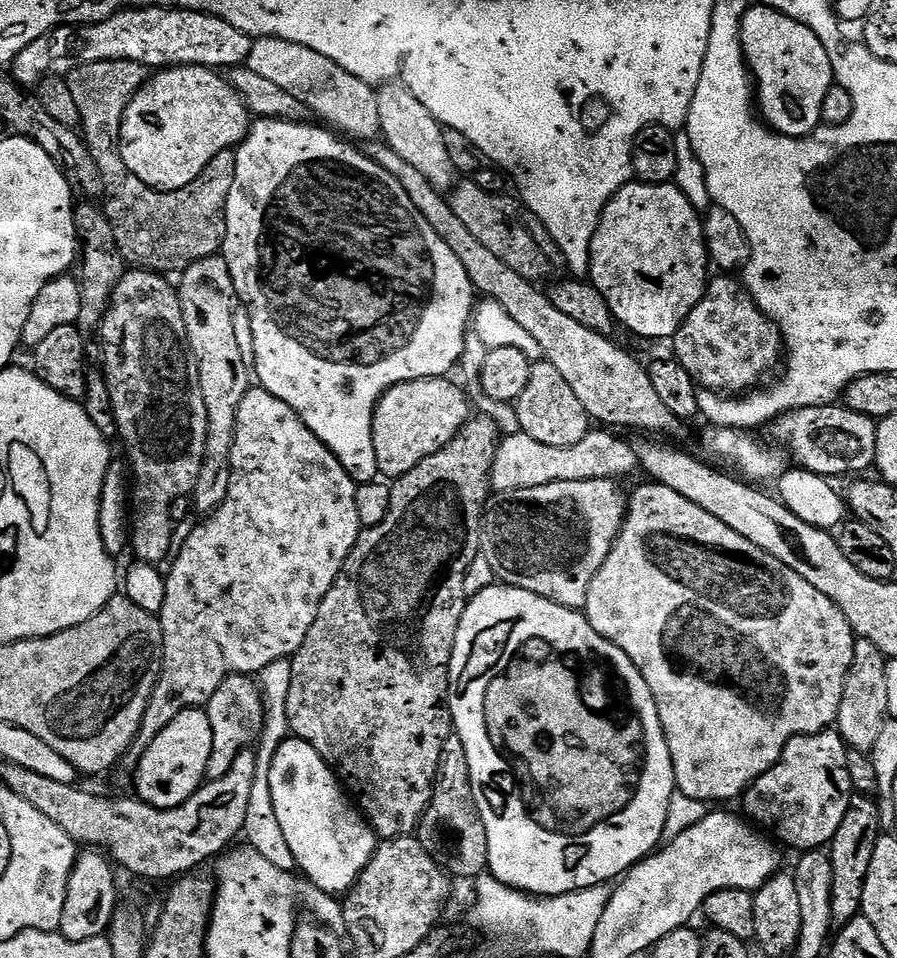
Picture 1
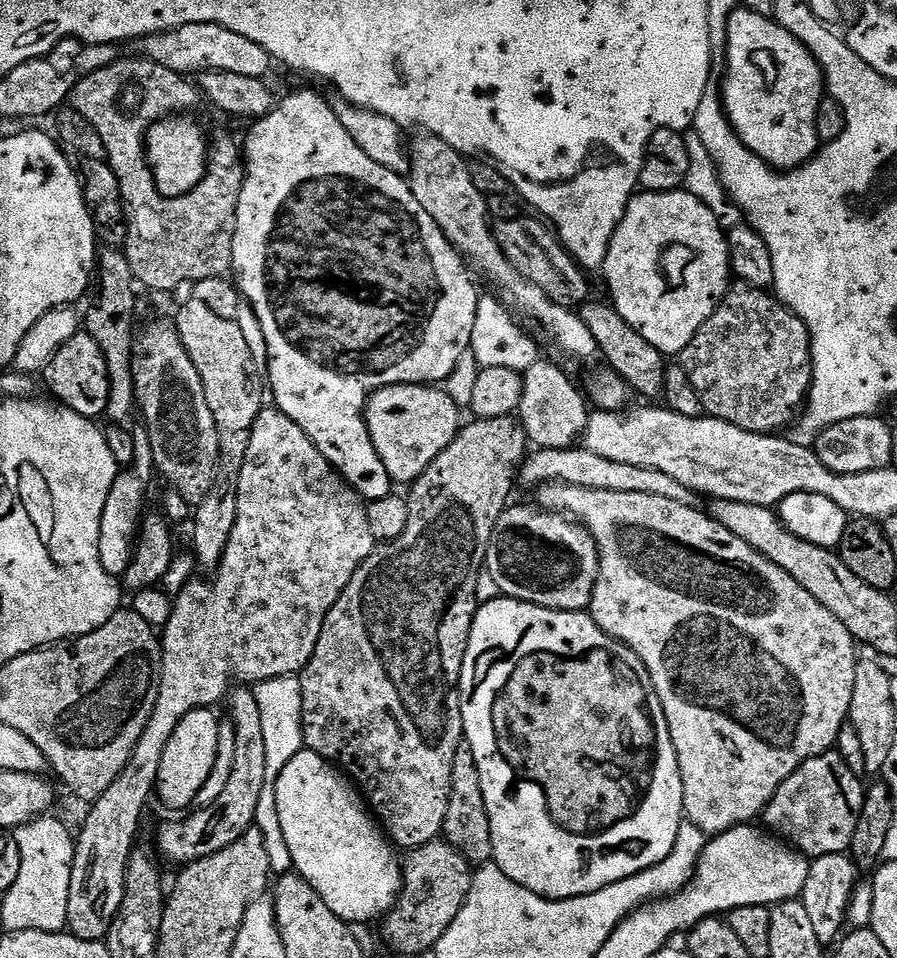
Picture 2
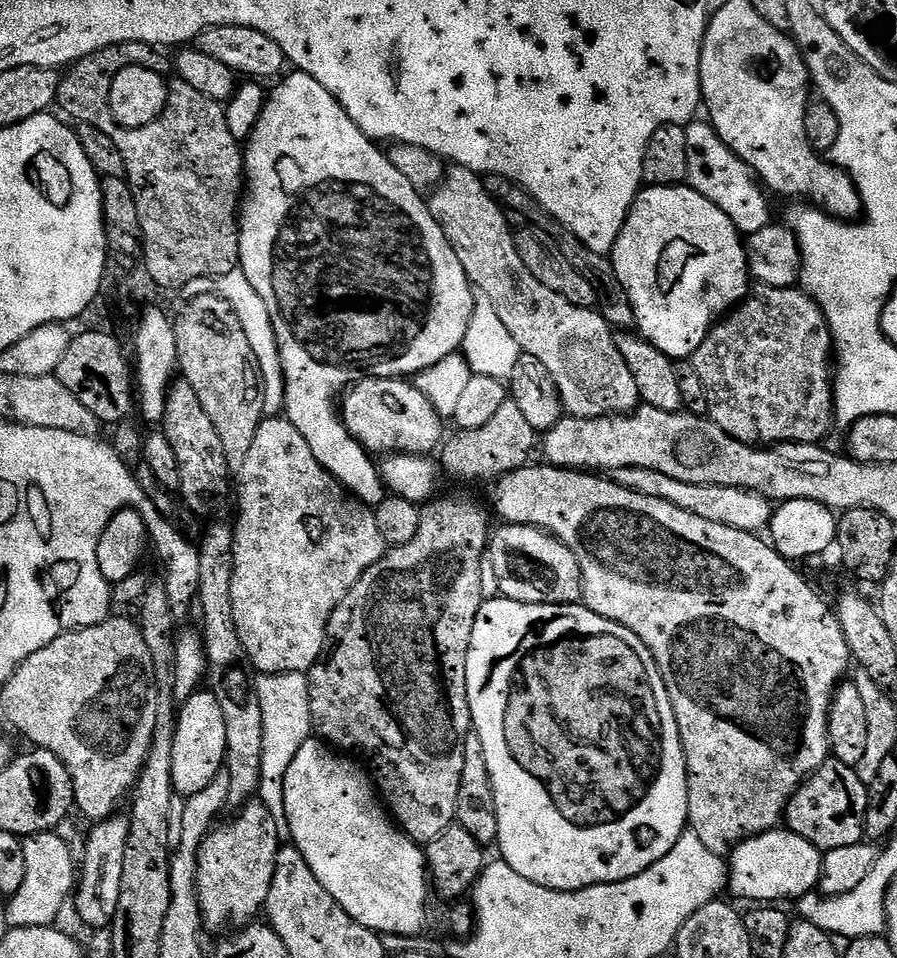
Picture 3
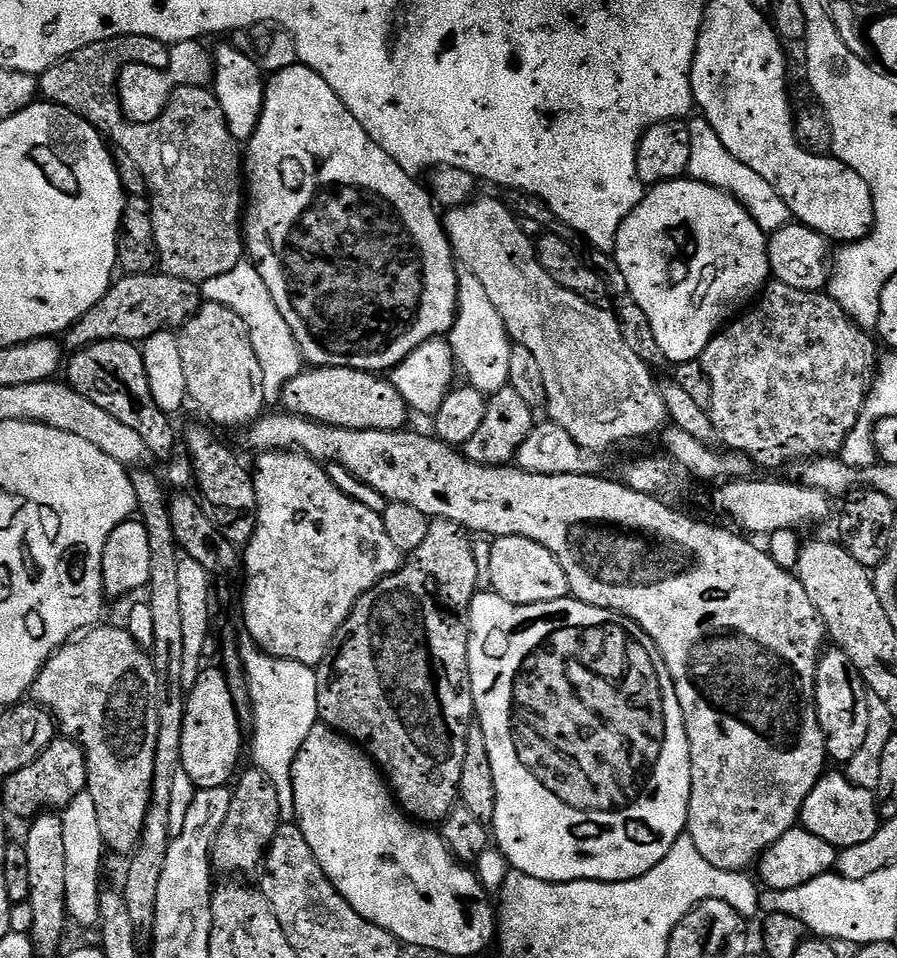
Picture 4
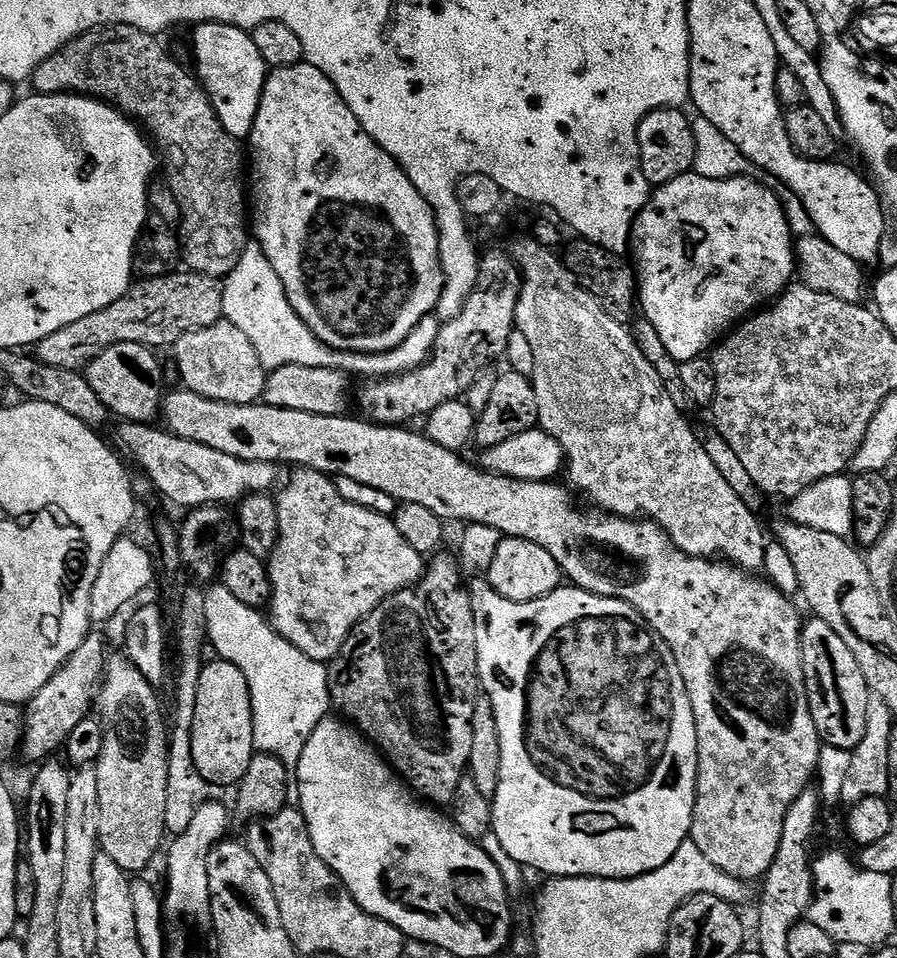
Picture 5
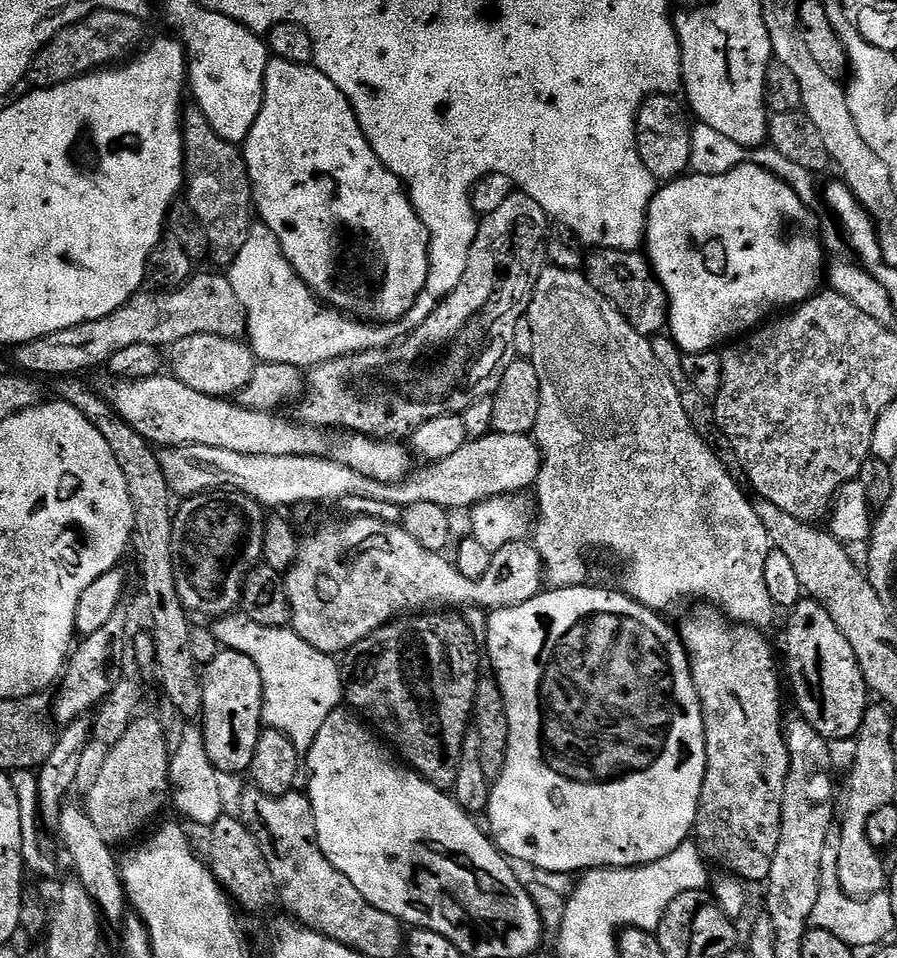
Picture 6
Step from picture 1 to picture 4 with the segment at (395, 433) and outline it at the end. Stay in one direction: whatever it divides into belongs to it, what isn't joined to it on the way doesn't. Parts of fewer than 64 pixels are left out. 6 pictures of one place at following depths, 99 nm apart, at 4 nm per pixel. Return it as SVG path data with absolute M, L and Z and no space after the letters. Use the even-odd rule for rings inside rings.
M309 367L286 382L280 396L280 404L283 411L293 416L305 416L307 420L316 420L319 424L336 424L339 416L344 415L343 423L349 428L370 428L387 432L401 431L407 425L405 423L410 415L409 406L389 379L379 376L377 373L358 372L355 368ZM340 388L349 388L349 392L341 400Z

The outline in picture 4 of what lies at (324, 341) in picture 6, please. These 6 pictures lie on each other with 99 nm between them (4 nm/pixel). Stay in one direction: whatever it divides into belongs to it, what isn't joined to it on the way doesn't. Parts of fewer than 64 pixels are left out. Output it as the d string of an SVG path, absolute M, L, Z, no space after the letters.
M243 260L226 274L203 281L200 289L201 297L207 303L224 305L234 310L246 322L247 332L254 346L254 354L257 355L258 362L262 366L264 403L270 408L279 405L286 382L303 371L304 359L290 326L286 324L281 311L275 305L270 290L262 279L262 274L258 274L256 265L251 261Z

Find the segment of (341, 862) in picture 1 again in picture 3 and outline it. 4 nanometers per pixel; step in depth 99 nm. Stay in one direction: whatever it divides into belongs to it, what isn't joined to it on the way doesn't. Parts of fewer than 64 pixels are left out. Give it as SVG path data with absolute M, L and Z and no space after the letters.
M319 738L302 742L302 750L294 754L290 770L286 770L284 805L291 843L314 870L314 878L330 890L334 902L354 922L385 937L416 936L427 926L430 869L425 849L400 831L386 811L371 775L355 759L333 750Z

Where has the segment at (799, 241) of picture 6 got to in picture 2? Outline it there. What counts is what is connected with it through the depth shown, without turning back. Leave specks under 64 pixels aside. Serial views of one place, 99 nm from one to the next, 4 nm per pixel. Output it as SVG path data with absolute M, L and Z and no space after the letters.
M685 190L674 192L641 191L639 194L633 195L628 202L628 207L624 210L624 216L620 219L620 224L616 228L616 232L612 236L612 241L608 247L602 275L604 275L605 282L608 283L608 292L612 295L610 303L616 312L622 314L622 318L626 318L626 322L630 322L630 326L634 326L634 330L638 330L638 334L642 334L642 338L646 338L646 342L650 342L650 346L654 346L659 352L663 352L665 357L672 358L675 352L676 355L683 353L684 349L692 343L692 340L698 334L698 330L712 317L714 310L723 302L724 295L729 290L728 238L726 232L720 228L719 218L702 201L699 201L694 194Z

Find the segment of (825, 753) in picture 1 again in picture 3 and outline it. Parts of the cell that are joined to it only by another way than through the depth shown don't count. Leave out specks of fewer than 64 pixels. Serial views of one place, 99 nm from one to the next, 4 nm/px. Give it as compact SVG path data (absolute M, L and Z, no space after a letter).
M829 758L788 800L786 828L824 852L838 850L838 846L854 846L865 839L864 815L867 809L868 785L860 781L855 767Z

